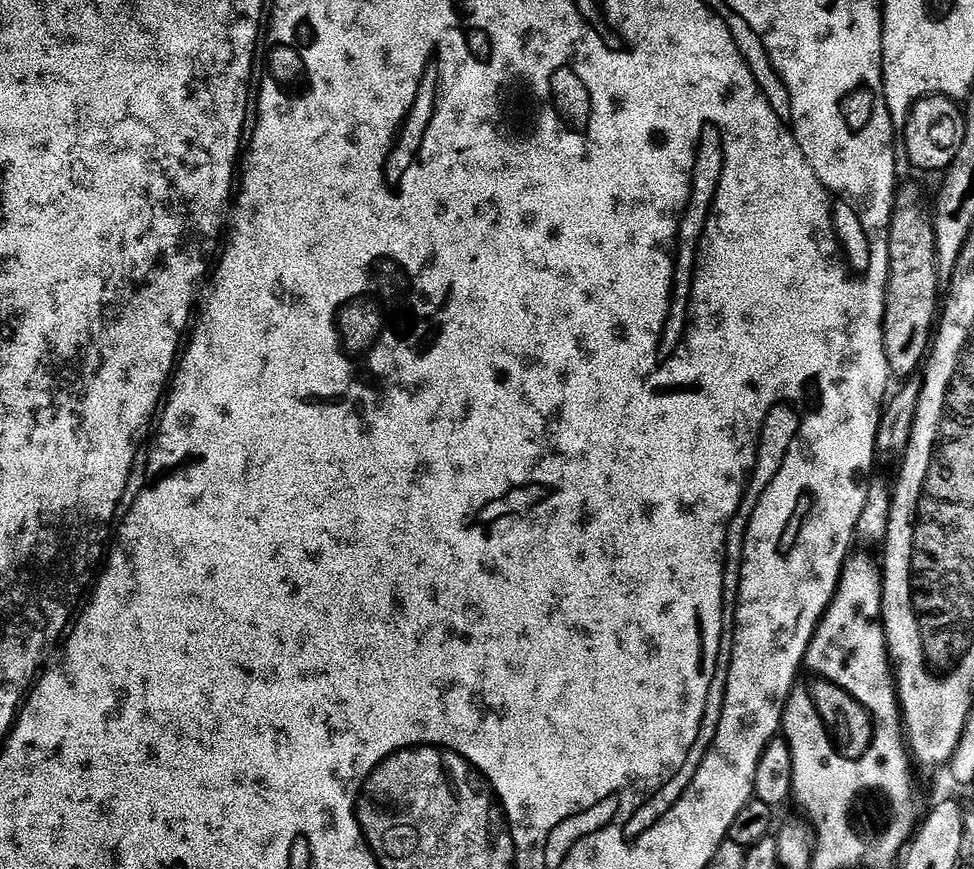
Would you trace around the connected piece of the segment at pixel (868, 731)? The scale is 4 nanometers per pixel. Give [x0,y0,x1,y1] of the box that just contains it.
[796,671,876,765]

